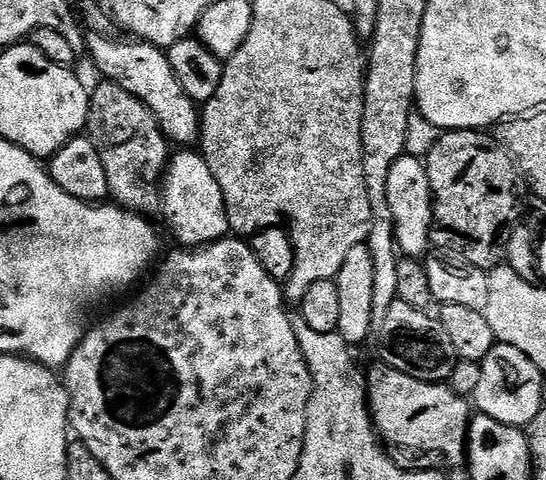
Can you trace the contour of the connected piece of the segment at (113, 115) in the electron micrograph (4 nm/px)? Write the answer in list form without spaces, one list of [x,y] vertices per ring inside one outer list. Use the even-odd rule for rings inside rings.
[[[101,80],[100,86],[91,90],[88,98],[87,136],[91,137],[94,147],[98,147],[98,159],[102,159],[102,167],[106,167],[106,183],[111,200],[129,213],[141,215],[159,214],[162,209],[162,182],[164,171],[168,168],[170,142],[154,119],[150,107],[142,103],[126,87],[118,87],[118,83]]]

